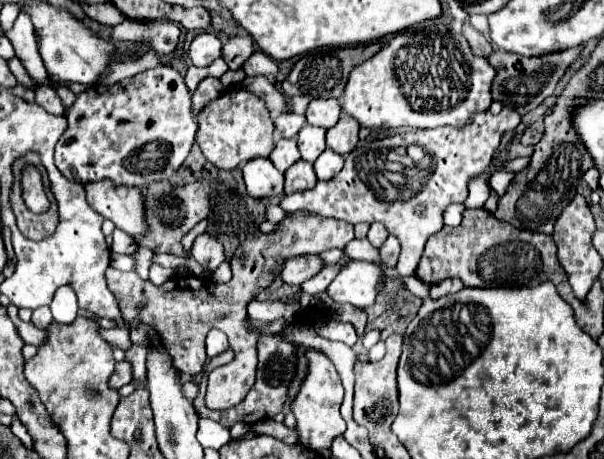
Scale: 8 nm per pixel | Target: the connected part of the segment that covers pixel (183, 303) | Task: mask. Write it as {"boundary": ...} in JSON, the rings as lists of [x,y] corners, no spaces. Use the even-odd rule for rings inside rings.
{"boundary":[[[305,210],[287,214],[275,232],[257,234],[257,238],[247,238],[237,254],[245,254],[245,262],[233,258],[233,278],[225,284],[215,284],[213,290],[207,290],[207,280],[195,276],[173,276],[161,286],[155,286],[151,280],[139,278],[135,272],[119,272],[113,266],[107,268],[107,286],[119,294],[121,304],[139,304],[145,302],[145,310],[141,322],[151,326],[159,336],[163,348],[171,354],[173,366],[183,374],[199,374],[207,362],[205,354],[205,338],[209,330],[217,328],[227,334],[231,350],[235,350],[235,358],[241,360],[241,394],[235,396],[235,404],[239,404],[245,394],[251,390],[257,378],[257,338],[261,336],[253,330],[247,304],[265,288],[273,284],[273,280],[281,274],[281,262],[293,256],[305,254],[321,254],[329,248],[345,248],[353,240],[353,226],[333,218],[321,218],[317,214],[305,214]],[[193,282],[201,282],[197,288]]]}

